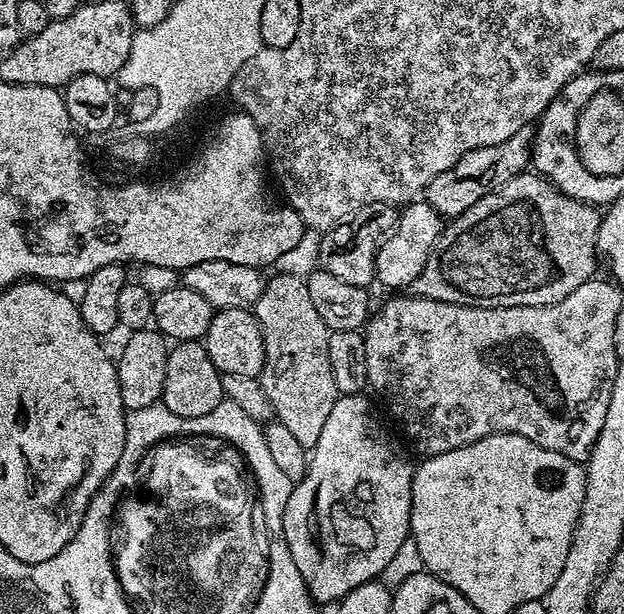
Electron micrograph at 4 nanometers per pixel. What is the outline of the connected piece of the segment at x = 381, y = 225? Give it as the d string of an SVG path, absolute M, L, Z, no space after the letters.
M376 202L364 206L344 224L324 231L317 257L320 269L331 272L331 276L339 276L339 280L347 280L347 284L372 287L377 276L375 272L377 253L381 245L397 231L398 217L399 210L394 203Z

